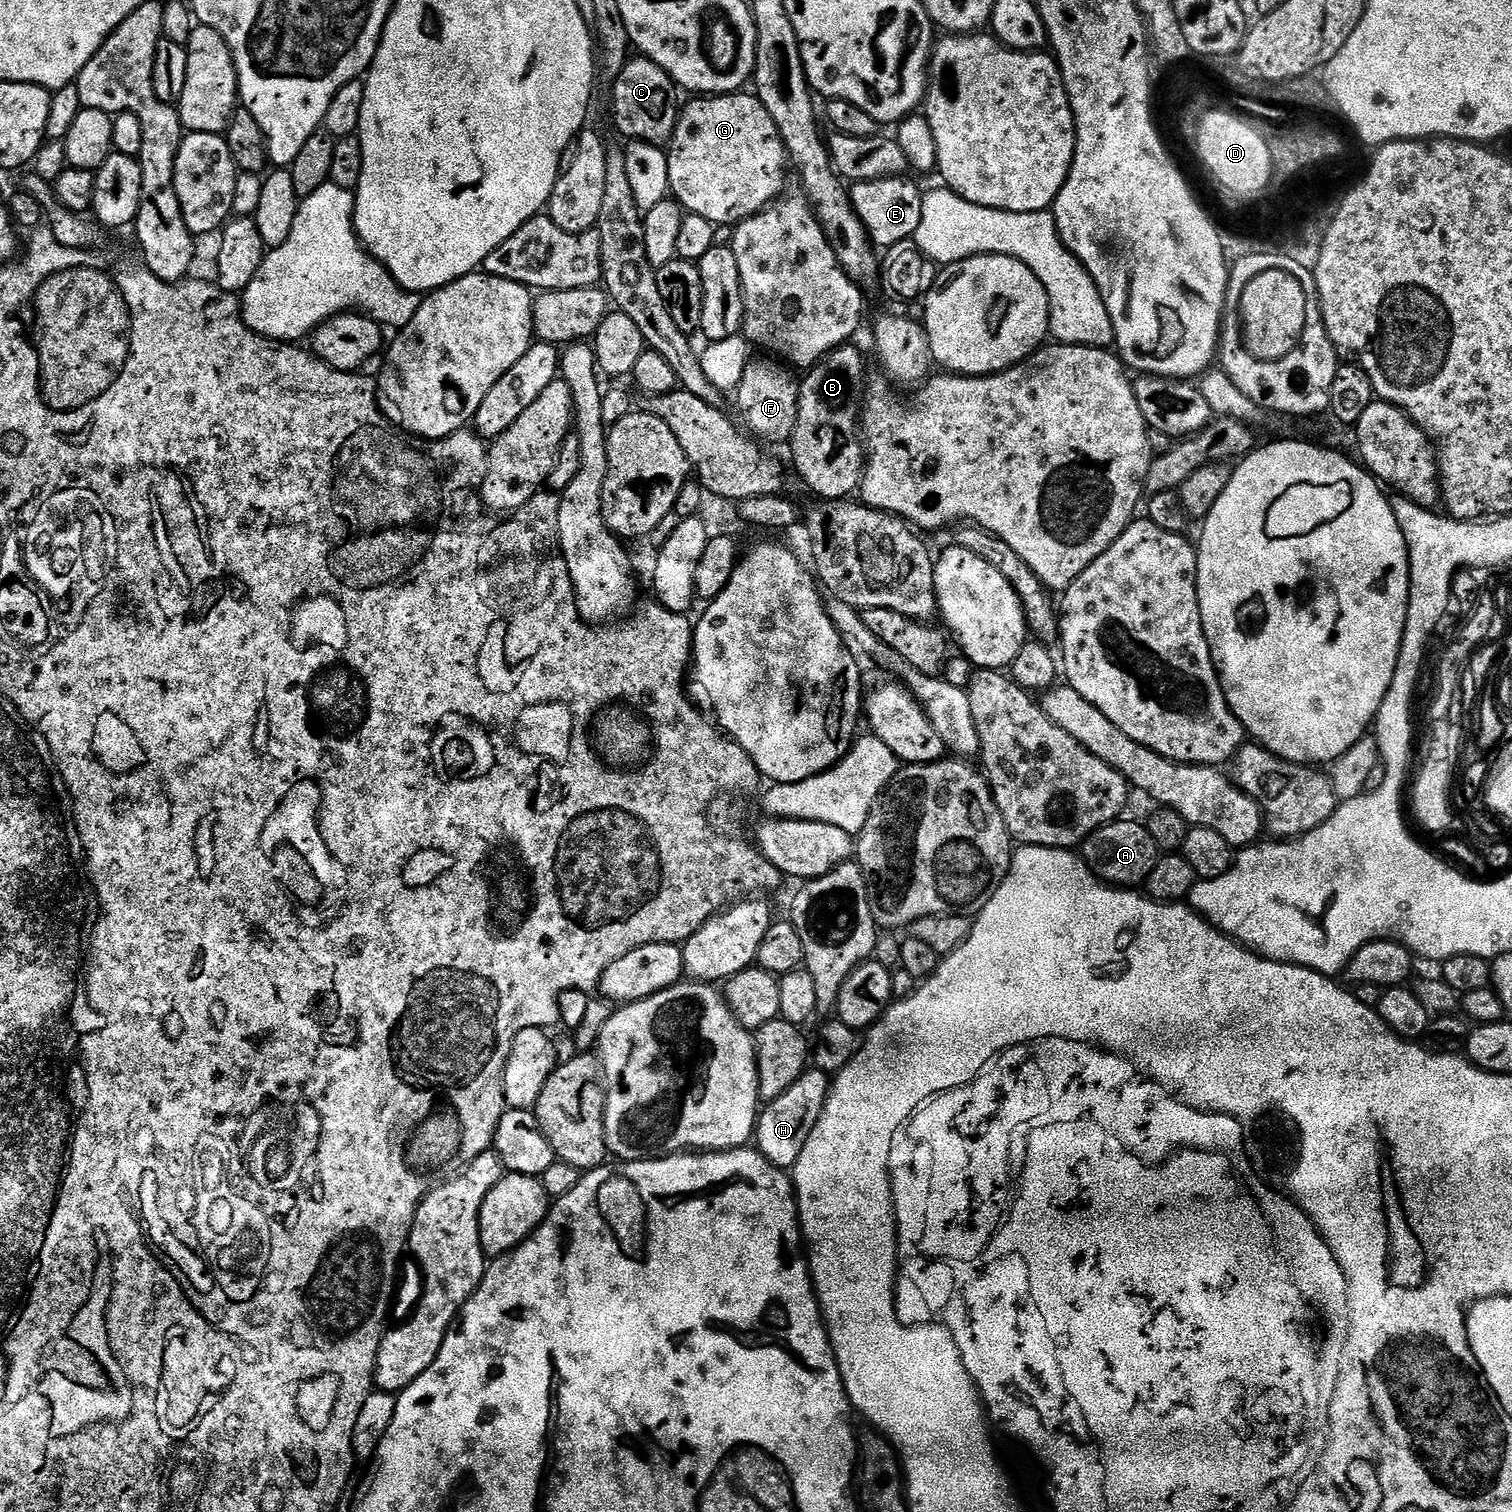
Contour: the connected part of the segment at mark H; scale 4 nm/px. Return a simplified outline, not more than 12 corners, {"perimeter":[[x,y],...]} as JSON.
{"perimeter":[[812,1066],[759,1109],[754,1144],[795,1168],[822,1114],[829,1073]]}

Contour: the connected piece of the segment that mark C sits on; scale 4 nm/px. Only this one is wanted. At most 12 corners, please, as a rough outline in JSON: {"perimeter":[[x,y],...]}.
{"perimeter":[[629,59],[611,85],[626,139],[667,145],[680,104],[660,66]]}

